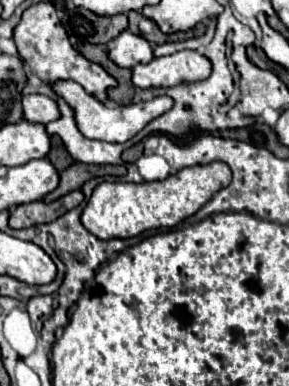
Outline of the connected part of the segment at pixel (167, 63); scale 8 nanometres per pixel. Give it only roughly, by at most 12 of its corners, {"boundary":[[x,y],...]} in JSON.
{"boundary":[[180,50],[132,68],[138,88],[206,80],[210,60]]}

